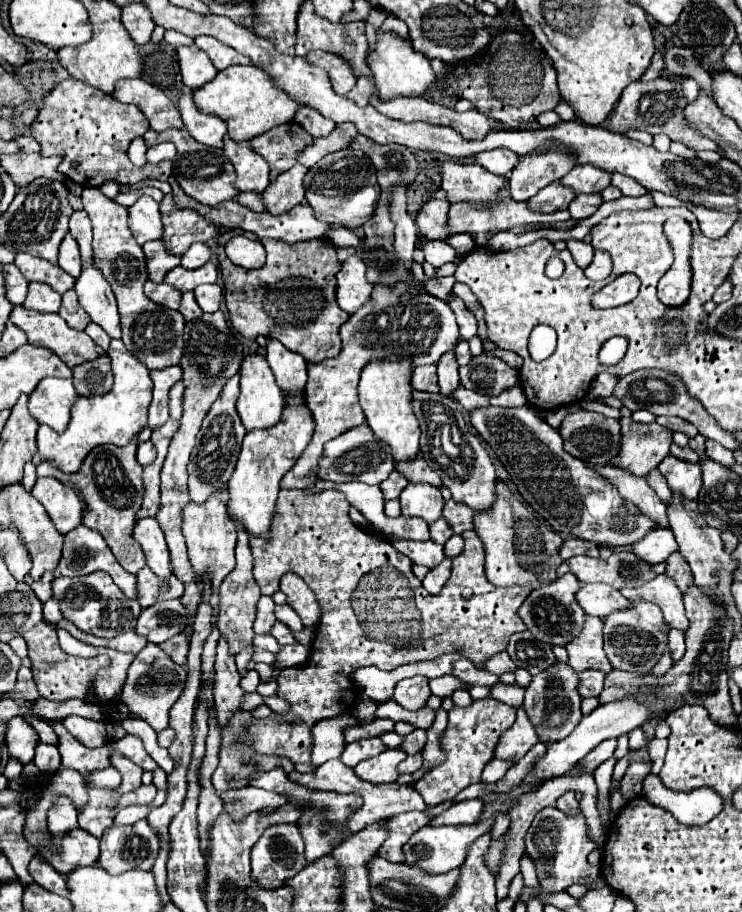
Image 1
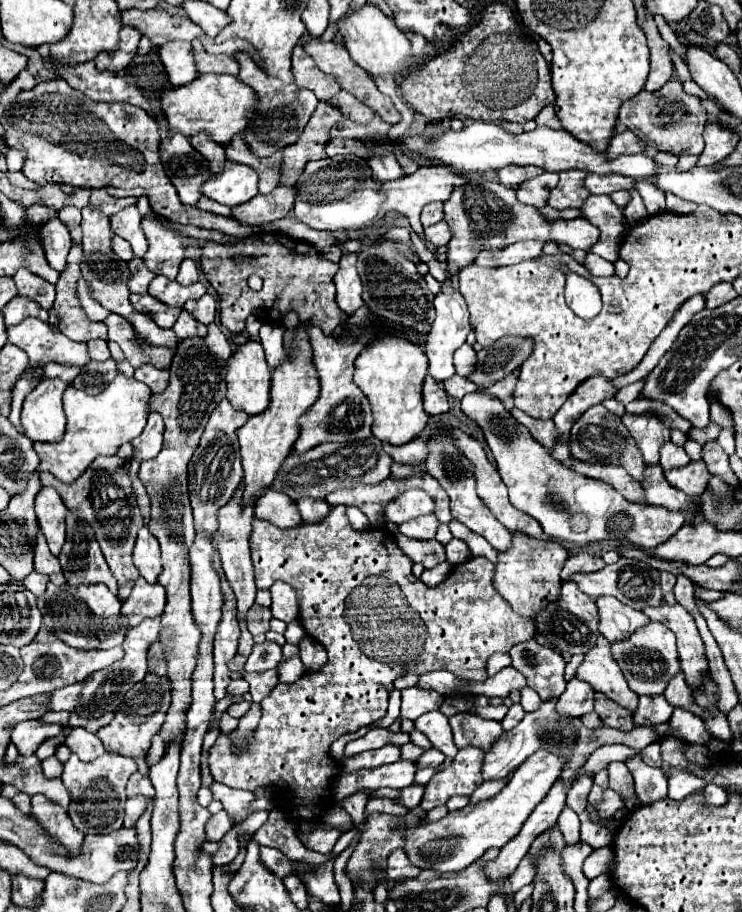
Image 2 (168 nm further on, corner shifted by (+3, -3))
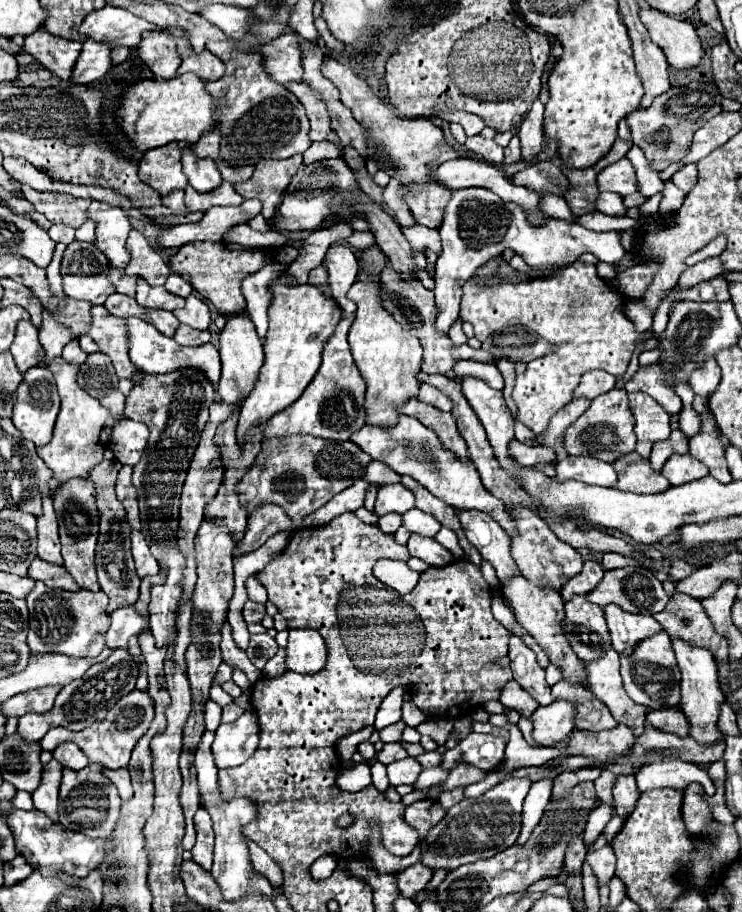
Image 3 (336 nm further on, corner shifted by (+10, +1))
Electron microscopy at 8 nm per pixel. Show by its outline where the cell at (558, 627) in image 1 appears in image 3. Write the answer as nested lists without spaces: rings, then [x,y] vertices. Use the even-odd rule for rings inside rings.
[[[574,596],[574,600],[566,602],[566,636],[572,644],[574,652],[586,664],[592,660],[600,660],[608,648],[612,648],[612,640],[608,636],[608,626],[604,618],[604,610],[582,596]]]

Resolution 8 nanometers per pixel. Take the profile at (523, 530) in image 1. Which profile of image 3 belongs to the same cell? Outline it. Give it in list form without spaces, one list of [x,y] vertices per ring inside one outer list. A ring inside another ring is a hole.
[[[514,576],[506,586],[502,586],[502,596],[506,600],[510,600],[512,608],[514,608],[514,614],[516,614],[516,620],[526,628],[526,632],[530,636],[534,636],[534,640],[540,644],[540,648],[548,654],[548,660],[560,668],[562,672],[562,678],[564,680],[572,680],[572,684],[582,684],[586,686],[586,676],[584,676],[584,668],[586,664],[574,654],[572,646],[568,646],[568,640],[566,640],[566,632],[564,632],[564,626],[562,626],[562,620],[564,620],[564,602],[562,602],[562,596],[556,594],[554,590],[550,588],[538,588],[534,586],[530,580],[526,580],[524,576]]]

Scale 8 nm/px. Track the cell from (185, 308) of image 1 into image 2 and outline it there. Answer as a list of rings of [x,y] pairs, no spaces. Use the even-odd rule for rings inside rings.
[[[181,312],[181,316],[177,318],[173,332],[177,334],[179,340],[187,338],[187,336],[205,336],[207,334],[207,326],[199,324],[189,312]]]

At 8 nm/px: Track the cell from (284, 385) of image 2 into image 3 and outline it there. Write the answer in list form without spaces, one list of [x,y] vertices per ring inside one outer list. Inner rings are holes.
[[[286,272],[272,280],[272,304],[268,312],[270,324],[264,338],[264,364],[260,368],[252,396],[248,396],[248,400],[242,404],[238,420],[240,442],[244,442],[244,434],[252,424],[264,424],[276,412],[284,410],[300,398],[318,372],[324,344],[328,342],[328,336],[332,336],[340,318],[342,308],[314,284],[296,284],[296,280]]]

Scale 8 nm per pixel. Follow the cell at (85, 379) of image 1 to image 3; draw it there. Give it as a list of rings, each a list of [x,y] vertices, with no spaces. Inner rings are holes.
[[[96,352],[88,354],[88,360],[80,366],[78,384],[104,408],[112,412],[112,416],[122,416],[124,412],[124,394],[116,388],[118,376],[114,372],[112,362],[106,354]]]

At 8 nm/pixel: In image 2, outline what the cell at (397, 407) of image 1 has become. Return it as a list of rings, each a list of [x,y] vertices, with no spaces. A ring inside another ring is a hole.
[[[399,330],[389,332],[379,338],[375,344],[363,350],[363,354],[355,360],[355,384],[369,398],[373,412],[373,434],[381,442],[389,442],[393,446],[403,446],[415,436],[423,432],[429,422],[427,412],[423,410],[421,400],[421,384],[427,376],[427,356],[423,350],[407,340]]]

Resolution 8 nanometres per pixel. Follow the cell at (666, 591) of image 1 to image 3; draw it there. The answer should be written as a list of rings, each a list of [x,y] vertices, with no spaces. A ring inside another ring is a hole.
[[[672,638],[678,668],[682,672],[682,702],[680,708],[688,716],[690,722],[690,736],[698,744],[714,744],[714,742],[724,742],[724,734],[718,728],[718,716],[720,716],[720,704],[726,700],[724,694],[720,692],[718,684],[718,670],[712,654],[706,648],[696,648],[684,640]]]

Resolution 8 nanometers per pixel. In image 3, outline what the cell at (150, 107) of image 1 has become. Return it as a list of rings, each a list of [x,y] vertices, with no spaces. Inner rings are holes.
[[[38,28],[34,34],[26,36],[24,50],[42,62],[42,66],[46,66],[54,76],[68,80],[82,50],[82,42],[64,40],[52,36],[46,28]]]

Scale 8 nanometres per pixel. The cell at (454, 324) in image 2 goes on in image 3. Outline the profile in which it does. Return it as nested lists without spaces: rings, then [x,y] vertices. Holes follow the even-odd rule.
[[[462,188],[452,194],[452,200],[444,210],[444,224],[440,228],[440,236],[444,250],[436,262],[434,296],[440,308],[436,328],[442,332],[448,332],[458,318],[462,286],[466,284],[466,280],[474,274],[476,268],[486,264],[490,258],[500,256],[508,248],[522,256],[528,266],[540,270],[538,276],[550,276],[554,270],[574,264],[578,256],[586,252],[608,264],[618,262],[626,254],[620,246],[618,232],[600,234],[586,230],[580,224],[570,224],[558,218],[548,218],[544,226],[532,226],[526,218],[526,212],[518,204],[504,202],[486,188]]]

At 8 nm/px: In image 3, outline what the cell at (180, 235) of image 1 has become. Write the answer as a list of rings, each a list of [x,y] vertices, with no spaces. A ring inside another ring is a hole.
[[[132,230],[126,244],[128,244],[128,252],[130,252],[130,262],[124,268],[124,272],[140,276],[148,284],[164,286],[166,278],[170,276],[170,268],[162,260],[162,256],[156,252],[156,248],[146,242],[142,232]]]

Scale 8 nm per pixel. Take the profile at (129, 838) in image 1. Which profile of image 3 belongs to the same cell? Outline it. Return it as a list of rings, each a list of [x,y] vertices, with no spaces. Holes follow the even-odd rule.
[[[14,810],[8,814],[8,826],[12,828],[14,840],[16,840],[16,850],[28,860],[28,864],[38,870],[42,876],[54,876],[60,872],[72,874],[72,876],[88,876],[88,872],[96,870],[102,860],[104,860],[104,846],[108,840],[92,840],[80,832],[66,830],[58,822],[52,822],[44,812],[38,810]]]

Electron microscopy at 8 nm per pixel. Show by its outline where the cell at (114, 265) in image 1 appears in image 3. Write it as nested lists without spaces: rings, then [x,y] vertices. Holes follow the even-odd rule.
[[[88,242],[68,244],[62,256],[62,286],[64,294],[76,300],[88,300],[92,304],[104,304],[114,294],[114,286],[108,280],[106,256]]]

